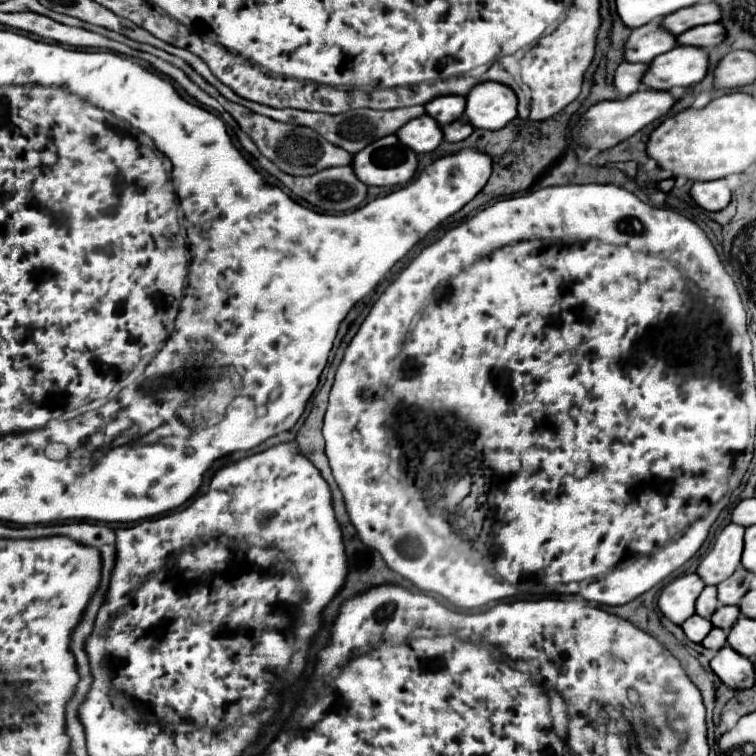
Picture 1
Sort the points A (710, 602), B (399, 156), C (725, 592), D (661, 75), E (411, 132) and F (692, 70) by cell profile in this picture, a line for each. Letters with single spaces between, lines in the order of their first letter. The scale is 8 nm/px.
A
B
C
D F
E

